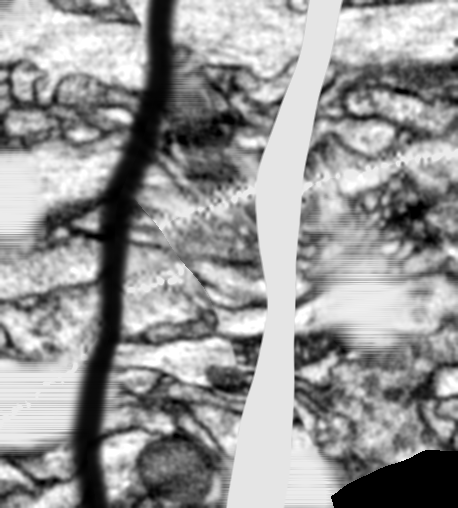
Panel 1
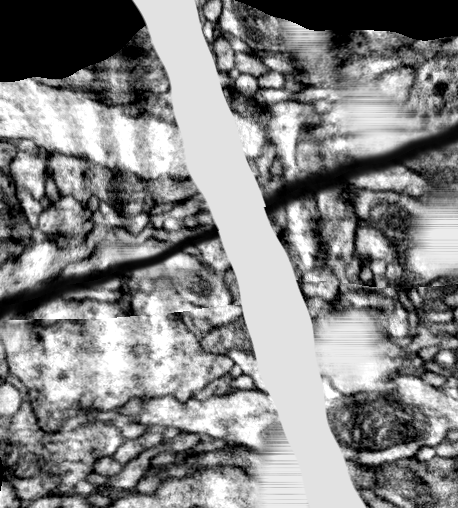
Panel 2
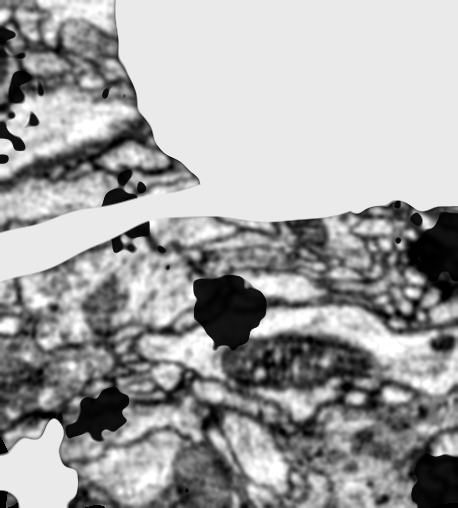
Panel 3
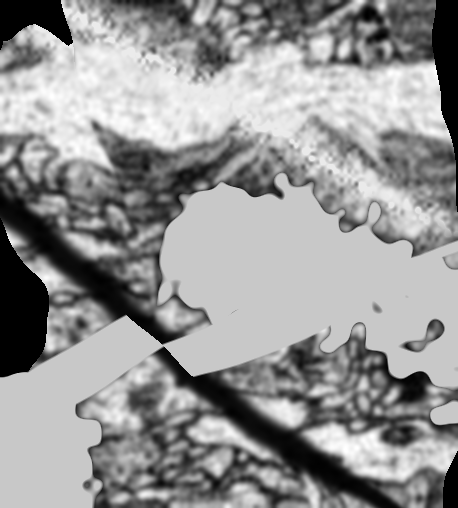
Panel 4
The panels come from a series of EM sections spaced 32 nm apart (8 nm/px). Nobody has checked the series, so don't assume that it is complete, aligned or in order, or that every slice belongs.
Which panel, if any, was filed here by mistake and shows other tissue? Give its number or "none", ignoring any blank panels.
none

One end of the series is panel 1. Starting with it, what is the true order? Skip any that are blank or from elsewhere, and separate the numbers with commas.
1, 3, 4, 2

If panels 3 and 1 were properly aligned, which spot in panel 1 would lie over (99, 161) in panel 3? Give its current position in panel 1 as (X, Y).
(78, 223)

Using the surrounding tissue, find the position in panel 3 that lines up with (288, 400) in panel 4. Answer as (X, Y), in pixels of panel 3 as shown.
(305, 276)

